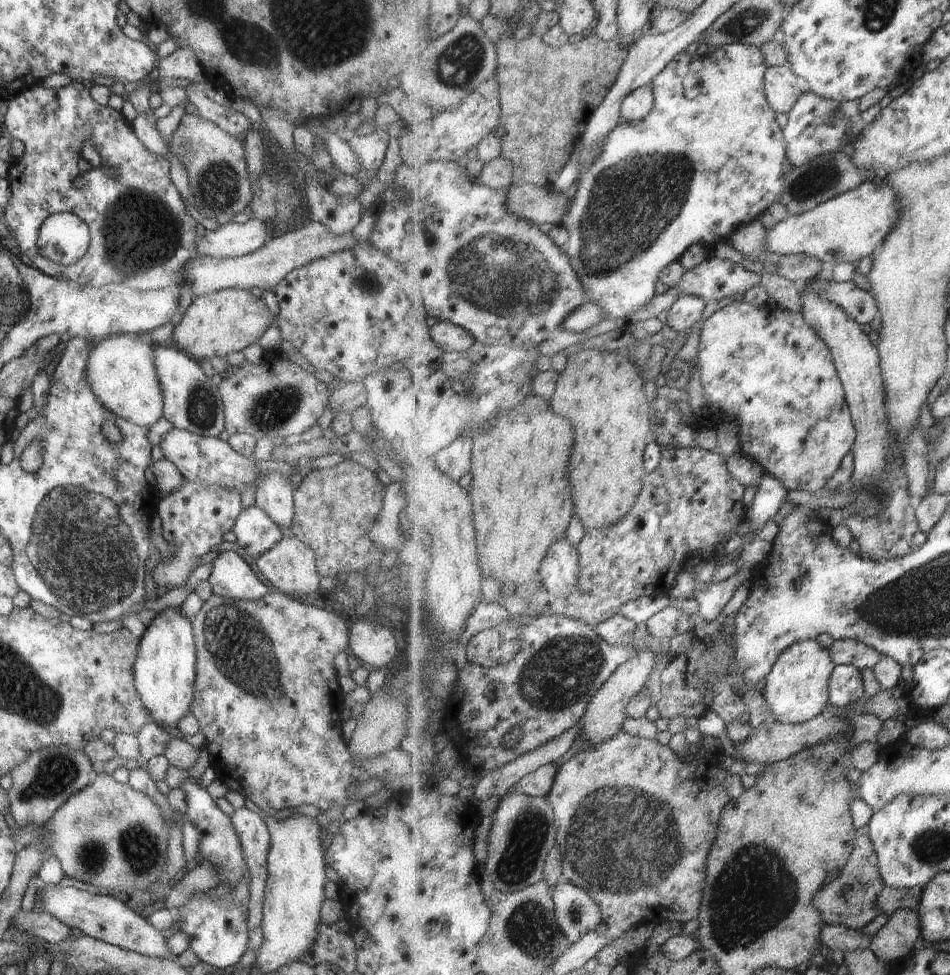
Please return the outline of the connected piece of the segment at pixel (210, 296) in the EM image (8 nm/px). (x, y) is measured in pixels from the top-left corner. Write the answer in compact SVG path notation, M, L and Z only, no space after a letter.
M240 288L219 289L193 297L181 318L174 322L169 343L187 353L193 360L200 362L206 358L240 351L258 338L274 324L274 316L269 304L261 297L251 295Z

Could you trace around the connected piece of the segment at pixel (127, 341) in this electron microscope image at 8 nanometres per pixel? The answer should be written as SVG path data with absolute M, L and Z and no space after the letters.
M119 333L93 342L86 363L85 382L99 404L133 424L150 427L162 416L162 396L152 361L152 344L144 337Z

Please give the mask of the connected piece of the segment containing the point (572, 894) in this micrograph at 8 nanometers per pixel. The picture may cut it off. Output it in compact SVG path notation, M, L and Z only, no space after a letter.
M563 880L553 888L555 915L562 931L575 943L588 932L602 929L601 908L581 887Z

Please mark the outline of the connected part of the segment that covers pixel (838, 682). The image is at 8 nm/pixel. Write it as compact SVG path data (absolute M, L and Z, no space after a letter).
M836 665L830 680L830 703L845 707L865 696L862 671L853 665Z

